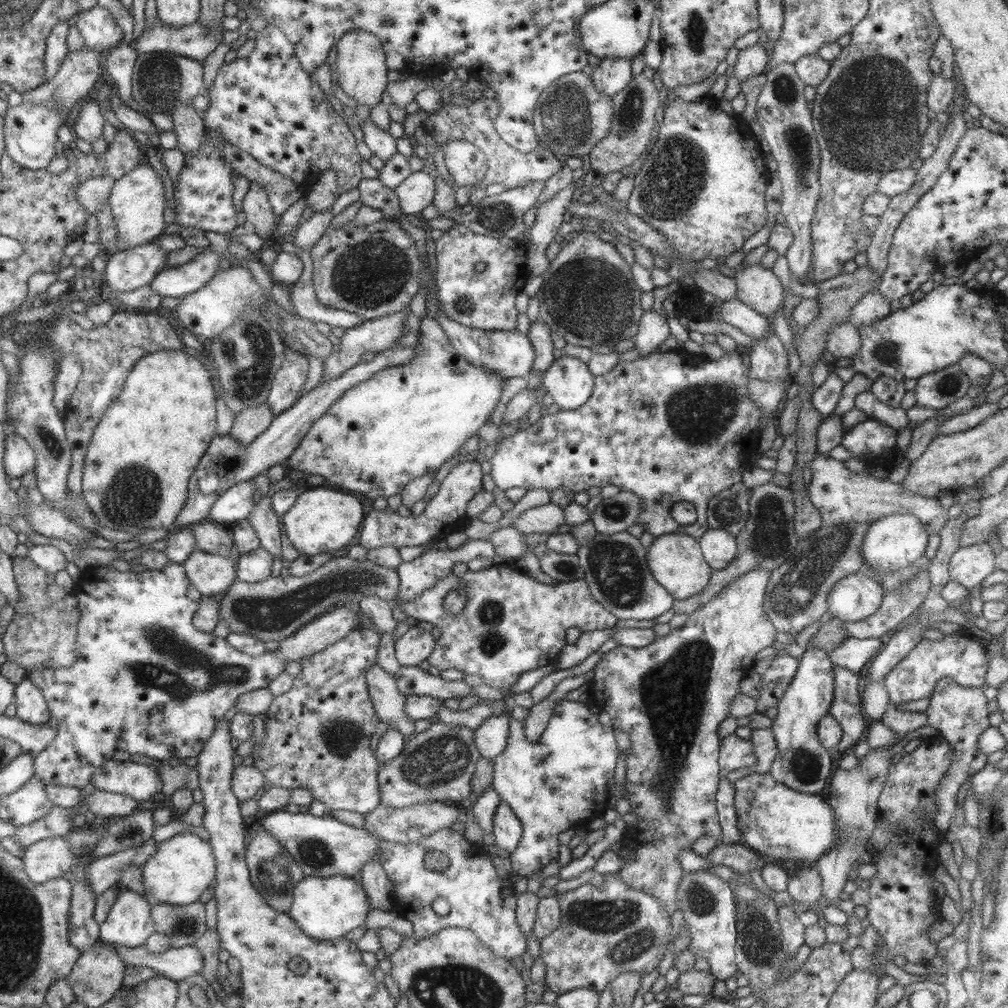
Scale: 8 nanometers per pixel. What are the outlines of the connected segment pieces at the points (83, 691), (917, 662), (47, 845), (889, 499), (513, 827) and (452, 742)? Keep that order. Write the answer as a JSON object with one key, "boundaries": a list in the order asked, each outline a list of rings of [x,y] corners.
{"boundaries":[[[[168,562],[160,569],[147,570],[141,573],[134,572],[118,572],[111,564],[95,563],[97,570],[93,570],[93,574],[89,574],[89,578],[81,578],[81,582],[77,581],[77,590],[73,590],[73,594],[77,594],[77,610],[79,612],[79,621],[77,622],[77,639],[75,639],[75,650],[77,657],[75,661],[67,668],[56,669],[35,669],[29,673],[26,678],[39,690],[41,690],[43,698],[46,700],[46,706],[50,712],[50,716],[56,718],[57,733],[53,737],[53,741],[47,745],[41,752],[33,757],[33,774],[43,784],[70,786],[78,789],[85,789],[89,786],[91,773],[101,766],[101,763],[112,758],[113,753],[117,750],[127,751],[129,754],[143,754],[149,758],[155,758],[162,762],[166,762],[171,756],[175,758],[189,758],[189,756],[197,756],[203,748],[203,742],[213,734],[217,720],[223,717],[223,714],[235,704],[235,699],[239,695],[265,688],[269,681],[283,672],[283,666],[287,662],[297,662],[299,658],[305,658],[317,651],[323,650],[326,646],[337,642],[343,638],[349,631],[358,624],[356,613],[351,613],[349,608],[344,606],[335,607],[332,610],[313,618],[310,622],[303,624],[295,633],[281,639],[279,647],[274,652],[265,651],[261,657],[251,657],[248,654],[239,652],[225,639],[213,636],[213,633],[201,632],[192,626],[192,615],[196,612],[200,601],[199,591],[189,582],[186,577],[184,568],[175,562]]],[[[947,634],[940,640],[923,639],[917,643],[891,670],[882,678],[887,690],[889,703],[899,704],[909,700],[929,698],[933,686],[943,676],[949,676],[953,682],[963,688],[981,688],[985,686],[988,659],[985,648],[968,634]]],[[[65,836],[45,838],[27,846],[20,860],[27,879],[41,884],[68,875],[75,863],[75,856]]],[[[816,454],[809,468],[812,478],[807,494],[811,497],[811,504],[819,513],[823,525],[837,526],[839,523],[851,521],[873,522],[889,514],[911,513],[919,519],[921,525],[925,525],[925,530],[930,535],[938,533],[948,520],[947,511],[941,508],[936,497],[911,494],[907,490],[903,491],[900,484],[893,484],[886,478],[875,479],[849,471],[841,461],[828,454]]],[[[499,802],[495,815],[493,815],[492,835],[495,837],[495,845],[499,849],[511,853],[517,847],[521,834],[522,827],[515,814],[513,814],[505,802]]],[[[439,721],[431,723],[425,731],[415,733],[395,758],[377,764],[379,804],[393,808],[443,800],[464,804],[472,792],[470,780],[480,757],[474,746],[471,729]]]]}

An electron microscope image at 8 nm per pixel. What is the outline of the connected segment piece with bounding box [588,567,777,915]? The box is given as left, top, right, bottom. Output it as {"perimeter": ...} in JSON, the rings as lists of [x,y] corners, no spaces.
{"perimeter":[[[765,567],[745,572],[721,588],[721,593],[711,601],[691,612],[683,626],[671,629],[665,636],[657,636],[654,642],[641,648],[618,644],[602,655],[592,669],[594,675],[588,683],[588,702],[607,712],[610,725],[626,732],[630,741],[622,797],[629,801],[628,813],[633,813],[637,821],[627,826],[622,841],[630,856],[616,876],[627,887],[653,896],[669,915],[677,908],[675,892],[682,878],[677,860],[679,854],[691,849],[701,836],[717,839],[717,845],[722,843],[715,808],[721,742],[716,731],[719,723],[729,716],[731,701],[740,692],[739,681],[751,668],[758,666],[755,654],[775,640],[777,631],[763,611],[763,594],[769,574]]]}

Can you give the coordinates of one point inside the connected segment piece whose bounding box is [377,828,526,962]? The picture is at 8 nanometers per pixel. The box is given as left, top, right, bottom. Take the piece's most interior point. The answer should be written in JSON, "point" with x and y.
{"point":[481,901]}

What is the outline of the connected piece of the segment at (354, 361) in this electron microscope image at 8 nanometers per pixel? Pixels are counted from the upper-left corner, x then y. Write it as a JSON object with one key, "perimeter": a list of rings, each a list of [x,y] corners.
{"perimeter":[[[405,307],[403,311],[362,321],[362,323],[357,326],[345,329],[344,334],[340,338],[341,342],[338,344],[339,350],[337,350],[337,352],[331,352],[331,354],[323,360],[323,373],[321,374],[319,384],[327,380],[336,380],[341,374],[345,373],[345,370],[359,364],[361,362],[361,354],[363,353],[377,353],[381,350],[394,347],[394,341],[405,334],[402,324],[405,316],[407,316],[407,312],[409,312],[409,308]]]}

